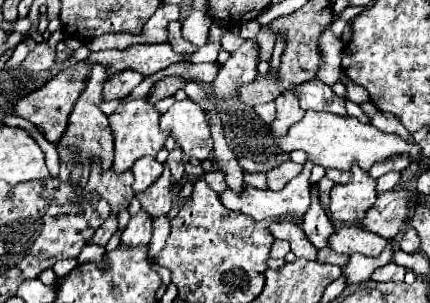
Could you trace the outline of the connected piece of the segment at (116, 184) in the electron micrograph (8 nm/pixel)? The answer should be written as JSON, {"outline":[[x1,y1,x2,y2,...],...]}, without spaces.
{"outline":[[90,170,90,180,84,190,84,198,88,200,92,192,96,192,100,198,104,198,110,204,110,214,118,216,120,210,130,206,130,200,134,198,132,192,132,174,114,174,108,170,106,174,98,174,98,170]]}

